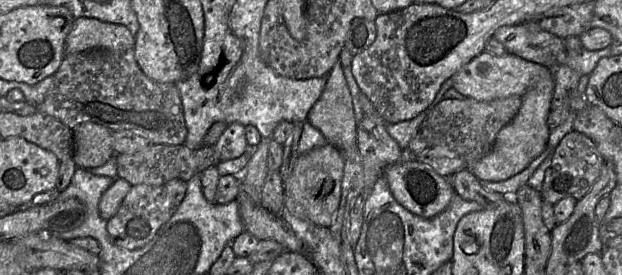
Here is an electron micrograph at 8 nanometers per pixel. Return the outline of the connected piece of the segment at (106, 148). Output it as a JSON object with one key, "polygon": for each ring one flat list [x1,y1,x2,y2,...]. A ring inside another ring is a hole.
{"polygon":[[85,122,73,129,73,160,77,167,93,169,104,165,114,155,111,130,93,122]]}

